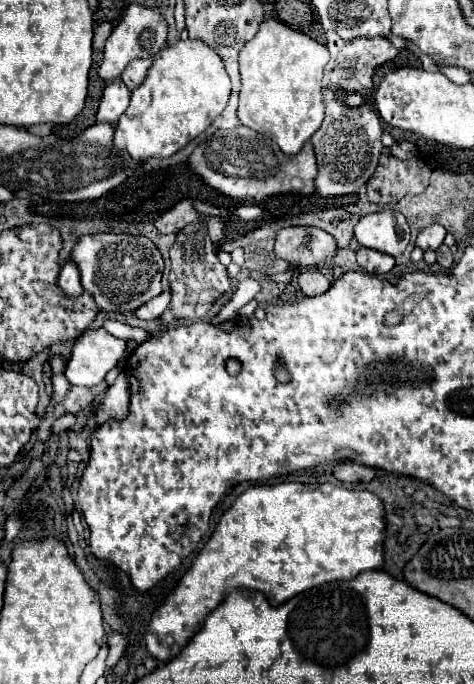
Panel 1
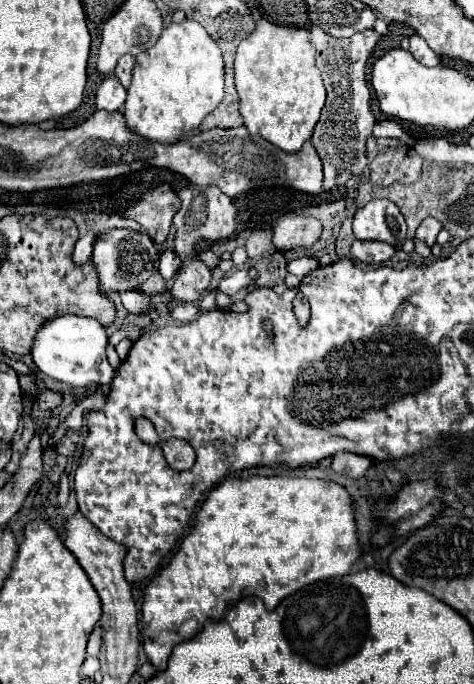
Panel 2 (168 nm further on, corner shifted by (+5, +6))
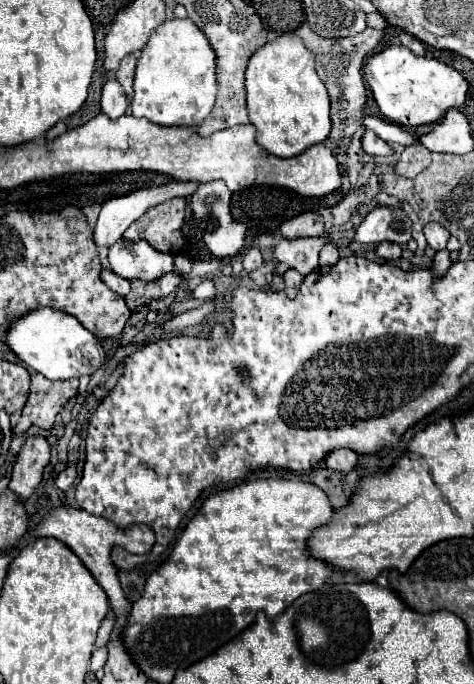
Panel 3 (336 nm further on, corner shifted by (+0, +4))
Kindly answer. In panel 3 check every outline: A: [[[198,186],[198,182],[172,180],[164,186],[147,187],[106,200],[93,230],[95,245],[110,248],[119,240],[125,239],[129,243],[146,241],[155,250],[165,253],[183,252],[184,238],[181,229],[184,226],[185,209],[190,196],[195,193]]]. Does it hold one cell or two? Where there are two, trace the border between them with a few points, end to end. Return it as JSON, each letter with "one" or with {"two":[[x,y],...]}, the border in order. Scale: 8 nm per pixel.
{"A":{"two":[[188,200],[184,196],[176,196],[154,204],[124,230],[122,233],[123,238]]}}

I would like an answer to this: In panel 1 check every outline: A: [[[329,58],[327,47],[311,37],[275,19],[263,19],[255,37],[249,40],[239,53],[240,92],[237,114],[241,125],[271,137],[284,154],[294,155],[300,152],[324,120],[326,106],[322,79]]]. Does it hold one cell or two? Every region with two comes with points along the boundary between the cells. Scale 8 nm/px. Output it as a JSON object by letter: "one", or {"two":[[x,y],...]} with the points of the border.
{"A":"one"}

